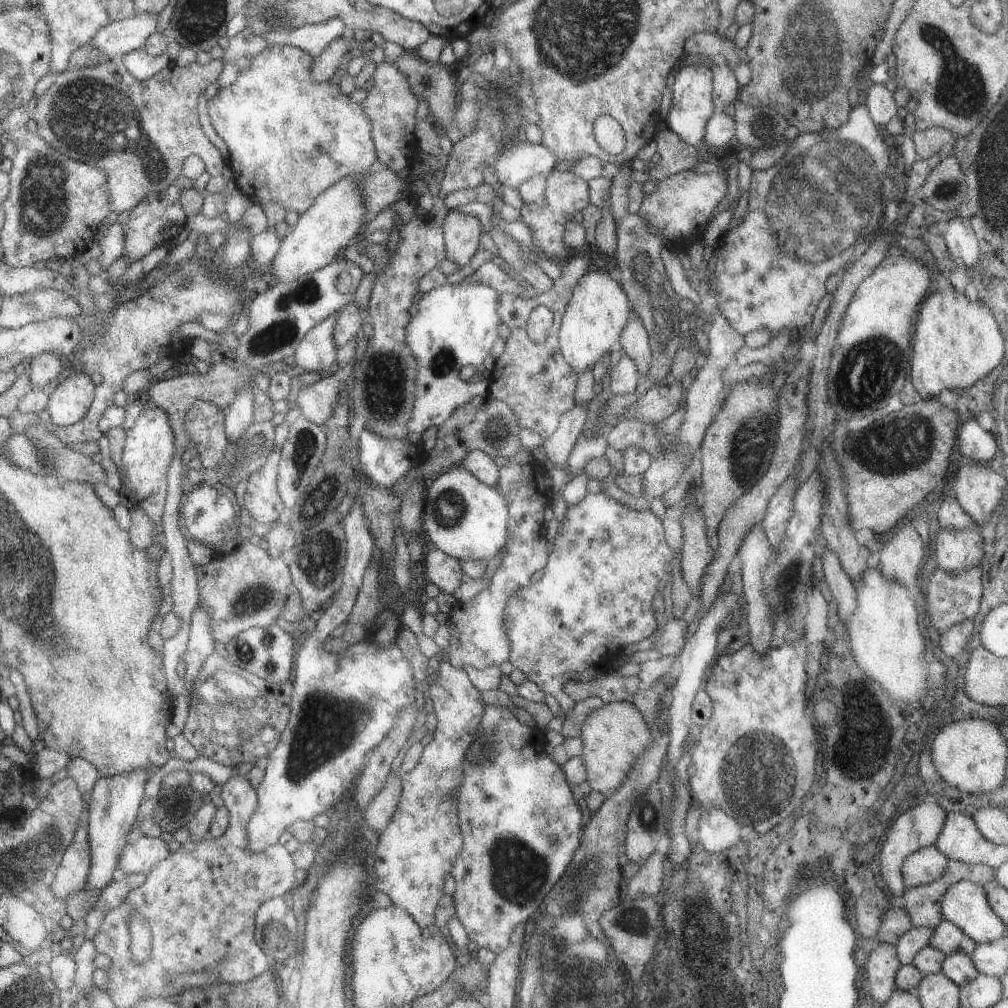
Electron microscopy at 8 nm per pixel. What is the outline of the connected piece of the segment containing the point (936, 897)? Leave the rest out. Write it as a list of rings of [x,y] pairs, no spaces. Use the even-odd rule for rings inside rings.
[[[949,860],[947,862],[947,868],[945,868],[945,874],[931,882],[931,884],[923,884],[923,886],[915,886],[915,888],[909,888],[905,890],[905,894],[901,898],[895,898],[893,904],[895,906],[901,906],[901,910],[905,910],[911,918],[911,924],[913,928],[931,928],[935,930],[939,922],[943,922],[943,916],[941,916],[941,900],[945,896],[945,892],[949,890],[949,886],[961,882],[961,880],[967,880],[967,882],[975,882],[975,884],[989,884],[991,880],[995,878],[995,870],[991,866],[971,866],[971,864],[963,864],[963,862],[955,862],[955,860]]]

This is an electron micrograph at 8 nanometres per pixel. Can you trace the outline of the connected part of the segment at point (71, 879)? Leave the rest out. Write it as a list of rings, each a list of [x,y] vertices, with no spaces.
[[[77,826],[71,844],[65,848],[63,858],[55,870],[55,878],[51,882],[51,892],[65,900],[73,892],[85,888],[87,872],[91,864],[91,850],[89,850],[89,836],[85,826]]]

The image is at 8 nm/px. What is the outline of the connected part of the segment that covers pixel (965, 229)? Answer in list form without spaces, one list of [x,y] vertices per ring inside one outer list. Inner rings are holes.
[[[965,214],[961,218],[953,218],[947,222],[943,240],[945,240],[945,246],[951,254],[951,258],[953,258],[955,268],[961,268],[961,266],[971,268],[979,260],[977,240],[975,240],[971,226],[967,224]]]

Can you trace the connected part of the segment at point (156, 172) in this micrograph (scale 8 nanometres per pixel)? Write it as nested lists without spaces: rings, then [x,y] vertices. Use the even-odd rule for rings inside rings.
[[[121,56],[109,58],[107,62],[93,68],[65,70],[57,74],[53,84],[41,94],[41,98],[31,104],[31,118],[37,124],[35,134],[41,136],[53,150],[59,150],[59,154],[105,170],[111,212],[131,212],[149,194],[157,194],[171,186],[181,176],[181,166],[187,156],[195,156],[199,152],[199,146],[203,142],[203,132],[197,118],[199,96],[209,84],[217,82],[221,70],[223,60],[211,60],[207,66],[199,66],[195,62],[185,68],[179,68],[175,66],[175,62],[171,62],[153,78],[137,80],[125,70]]]

